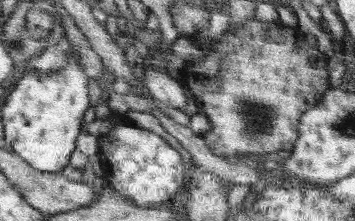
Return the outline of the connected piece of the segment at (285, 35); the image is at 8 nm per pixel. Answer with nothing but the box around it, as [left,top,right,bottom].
[175,18,329,161]

